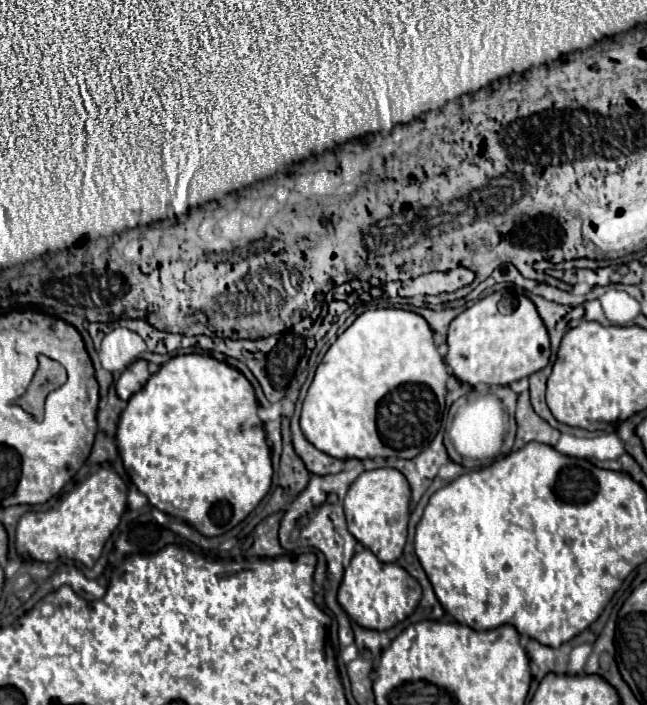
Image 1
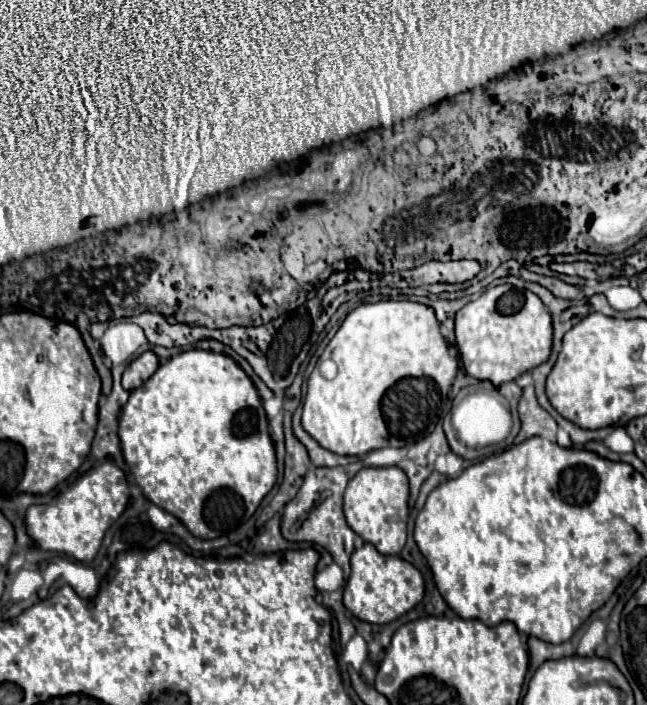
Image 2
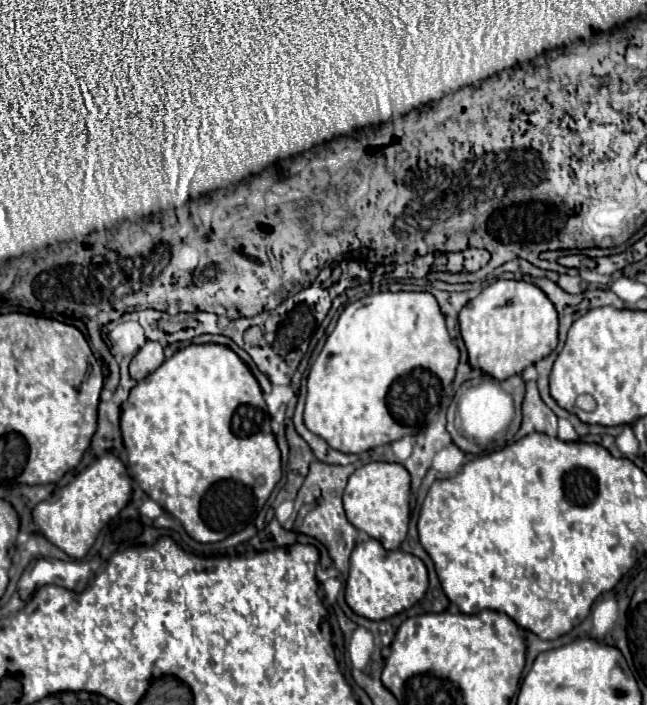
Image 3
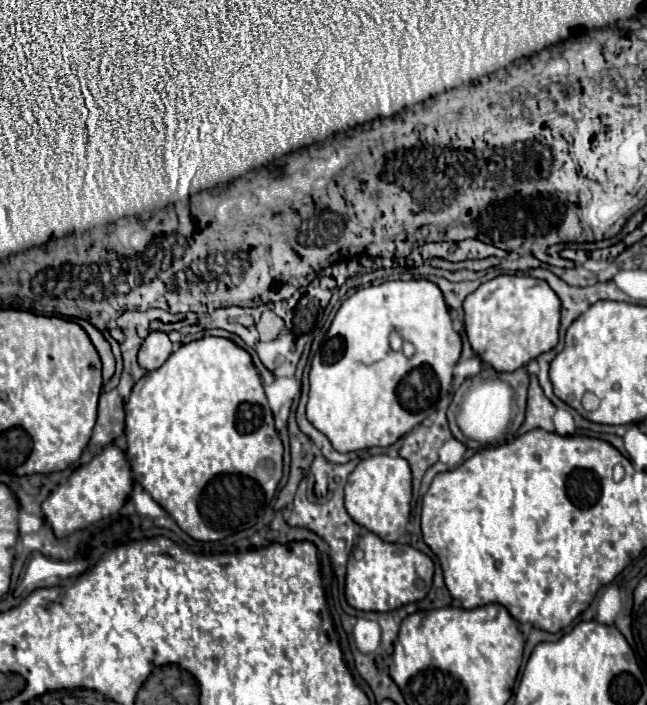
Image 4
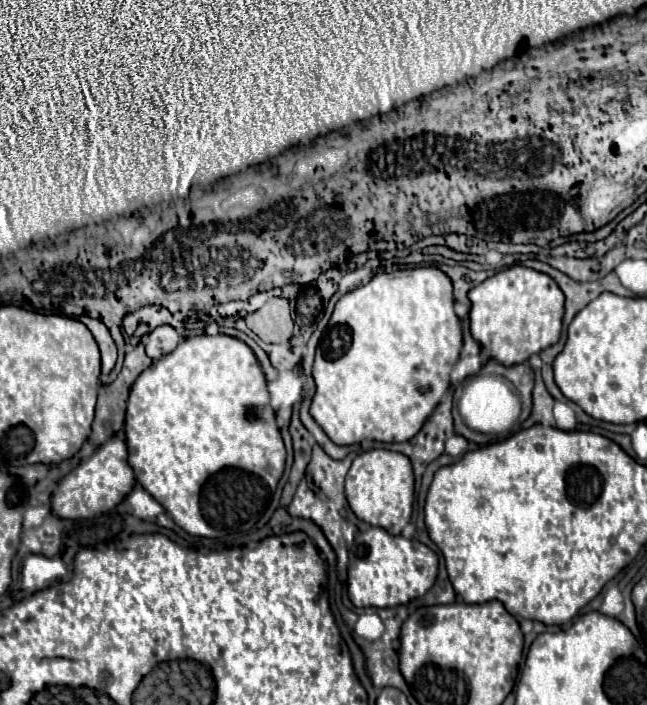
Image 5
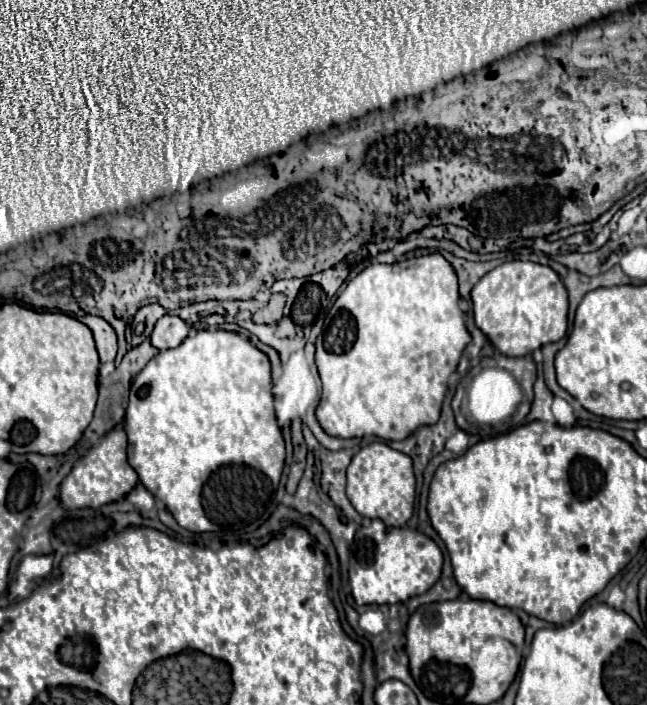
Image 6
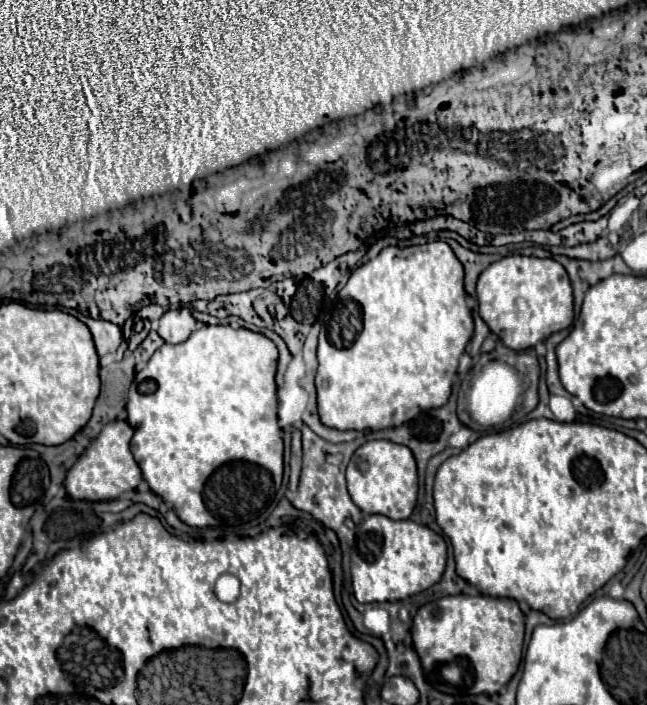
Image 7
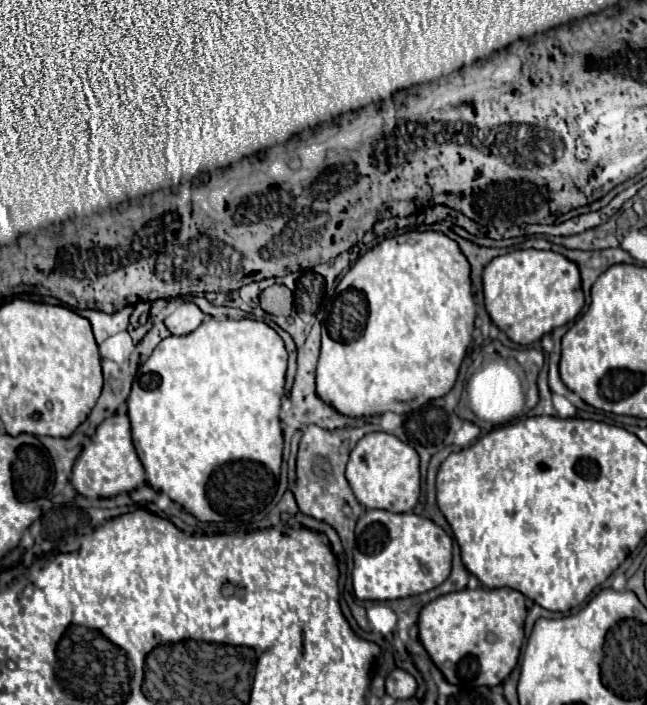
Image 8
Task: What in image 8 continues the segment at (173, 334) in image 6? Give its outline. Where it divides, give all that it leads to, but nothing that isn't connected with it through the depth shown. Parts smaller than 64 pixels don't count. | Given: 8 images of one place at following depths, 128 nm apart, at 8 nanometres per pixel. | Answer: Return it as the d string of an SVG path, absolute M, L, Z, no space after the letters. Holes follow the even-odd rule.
M178 302L170 314L164 318L166 328L170 330L170 334L174 336L186 336L190 332L194 332L204 320L204 314L200 312L200 308L194 302Z

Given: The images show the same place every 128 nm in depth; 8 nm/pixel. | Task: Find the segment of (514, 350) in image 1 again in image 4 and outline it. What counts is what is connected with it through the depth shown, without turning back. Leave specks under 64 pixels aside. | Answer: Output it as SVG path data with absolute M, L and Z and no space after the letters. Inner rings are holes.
M504 274L494 280L480 284L476 292L472 292L464 300L464 326L474 354L490 364L496 372L514 372L526 366L530 360L538 358L544 352L550 352L558 344L558 324L560 324L560 300L554 290L538 278Z

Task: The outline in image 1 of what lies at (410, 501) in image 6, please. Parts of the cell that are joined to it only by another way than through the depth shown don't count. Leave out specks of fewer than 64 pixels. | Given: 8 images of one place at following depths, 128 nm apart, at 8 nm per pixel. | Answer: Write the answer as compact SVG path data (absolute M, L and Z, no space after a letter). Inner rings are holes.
M378 468L362 472L348 488L344 500L346 524L350 534L380 562L396 562L406 544L406 528L410 516L410 486L406 478L394 468Z

